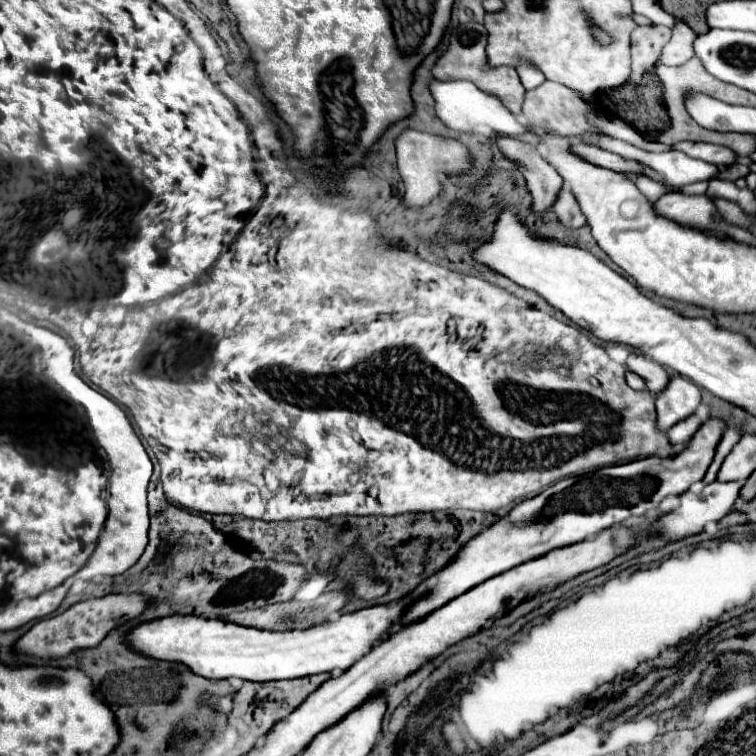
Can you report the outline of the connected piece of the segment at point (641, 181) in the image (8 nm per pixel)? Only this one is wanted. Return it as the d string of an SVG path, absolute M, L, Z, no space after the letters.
M634 175L634 183L638 185L638 189L650 199L650 201L656 201L656 199L660 199L662 195L666 195L666 193L676 193L676 191L680 191L678 187L666 187L666 185L662 185L660 181L654 181L654 179L650 179L650 177L644 177L644 175Z

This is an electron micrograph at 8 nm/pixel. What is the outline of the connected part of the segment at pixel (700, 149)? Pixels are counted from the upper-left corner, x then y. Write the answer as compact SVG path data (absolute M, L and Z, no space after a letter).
M684 141L684 143L676 143L674 149L684 151L686 155L694 157L694 159L702 159L714 165L724 165L730 167L736 163L736 153L726 147L726 145L714 145L714 143L694 143L694 141Z

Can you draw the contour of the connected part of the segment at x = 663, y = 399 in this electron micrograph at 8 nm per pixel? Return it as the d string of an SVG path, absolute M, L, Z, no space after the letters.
M672 377L668 387L656 397L656 427L668 431L676 423L696 413L700 405L700 389L686 377Z

